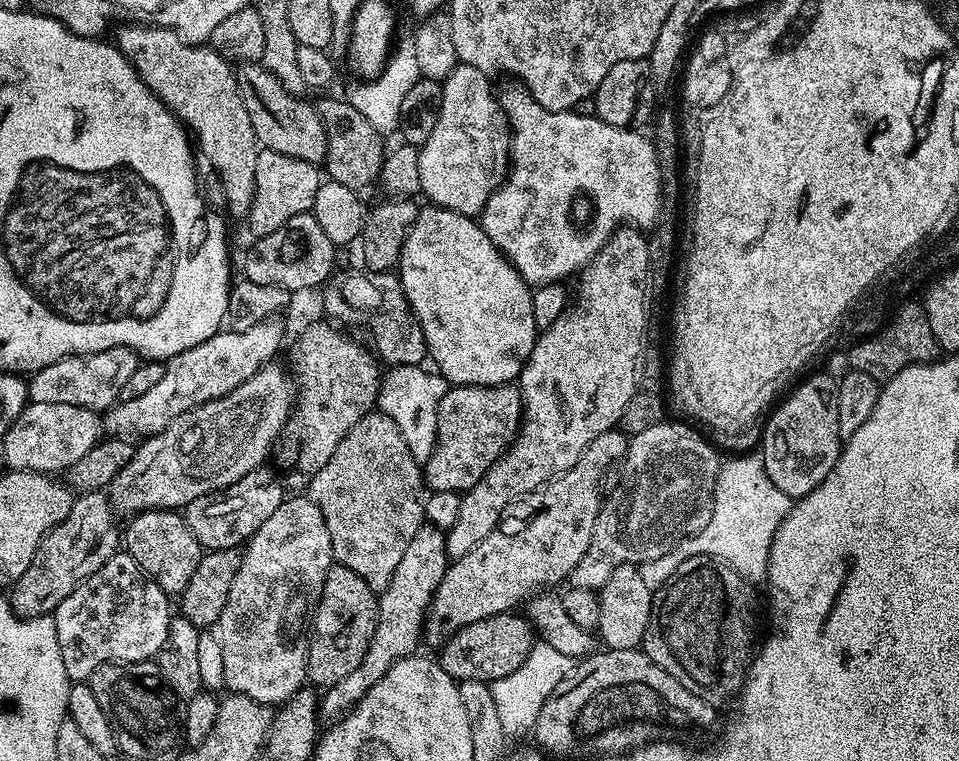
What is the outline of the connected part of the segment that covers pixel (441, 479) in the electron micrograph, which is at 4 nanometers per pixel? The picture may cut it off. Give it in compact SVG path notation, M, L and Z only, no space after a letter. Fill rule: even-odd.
M449 387L438 406L438 430L434 448L422 466L425 485L435 493L458 492L477 484L483 476L487 476L490 466L505 451L510 433L517 427L521 414L522 401L515 387Z

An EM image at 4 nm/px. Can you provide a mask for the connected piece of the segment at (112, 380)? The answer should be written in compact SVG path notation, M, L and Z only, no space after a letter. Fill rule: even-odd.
M111 348L91 352L85 356L67 356L42 370L31 373L26 380L26 396L34 404L54 402L103 414L120 400L122 386L126 378L134 374L137 363L136 353L131 352L129 348Z

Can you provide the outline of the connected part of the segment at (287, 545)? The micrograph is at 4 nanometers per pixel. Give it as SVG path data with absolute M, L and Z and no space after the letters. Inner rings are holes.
M301 494L293 500L285 498L246 547L218 621L223 687L259 704L280 706L306 680L310 625L320 587L334 563L330 530L326 530L322 510Z

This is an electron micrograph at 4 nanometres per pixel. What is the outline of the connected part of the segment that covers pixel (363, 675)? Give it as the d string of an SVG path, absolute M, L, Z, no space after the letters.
M421 526L418 534L406 546L406 554L394 570L387 588L378 596L376 610L376 629L370 638L370 646L358 666L358 670L350 670L346 678L327 689L322 700L328 704L355 703L368 692L374 682L382 678L393 661L403 656L413 655L420 644L420 635L426 632L426 621L430 616L432 601L435 599L450 560L447 556L448 538L445 529L433 526Z

